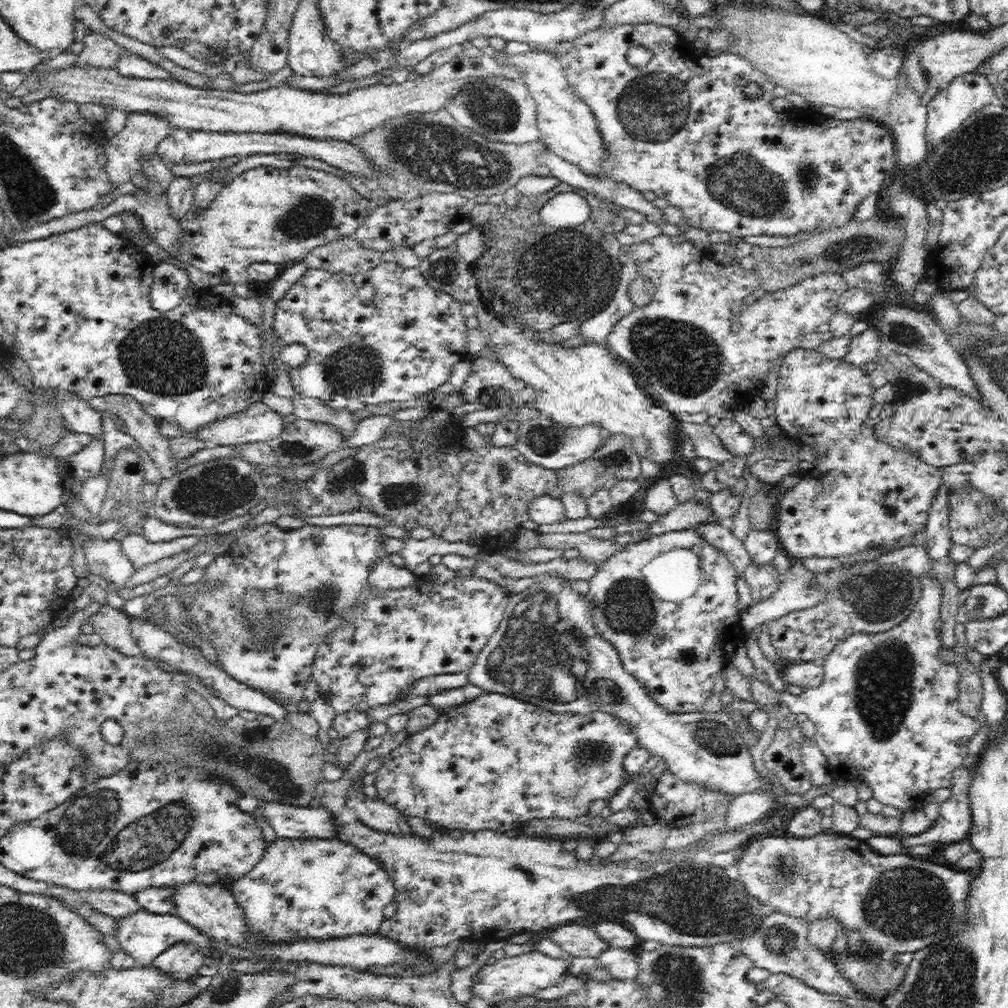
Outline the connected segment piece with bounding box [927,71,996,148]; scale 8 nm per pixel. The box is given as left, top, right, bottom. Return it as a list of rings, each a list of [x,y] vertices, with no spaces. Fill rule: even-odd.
[[[973,71],[954,80],[953,86],[950,86],[946,92],[940,92],[938,96],[934,96],[927,105],[927,138],[930,148],[934,146],[934,142],[938,142],[938,140],[942,140],[942,138],[949,136],[953,130],[956,130],[956,128],[972,114],[972,112],[977,111],[986,103],[995,101],[995,86],[992,78],[981,75],[978,71]]]

